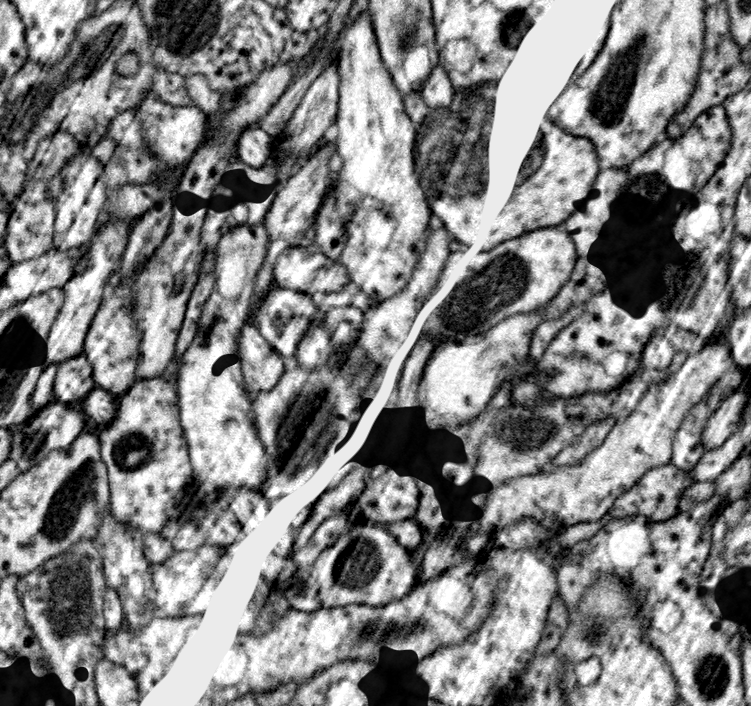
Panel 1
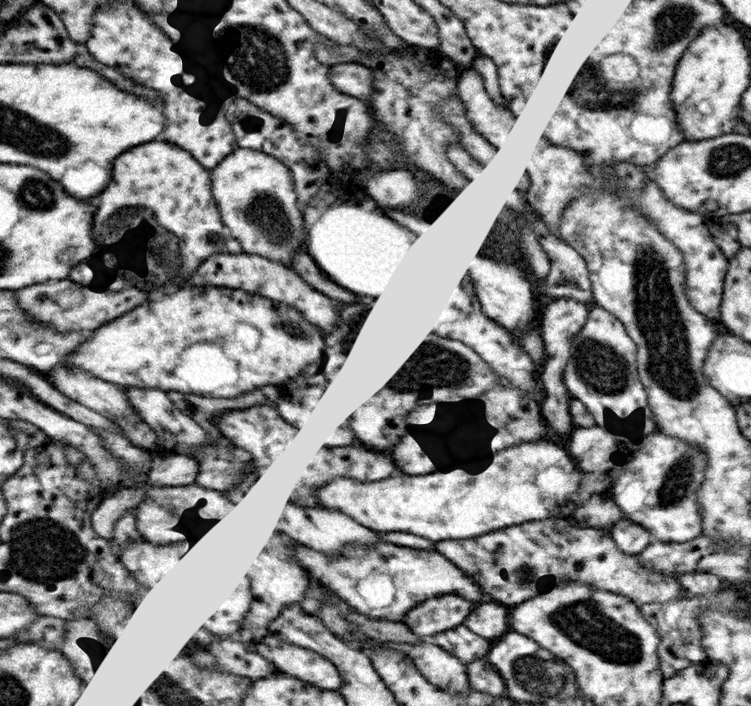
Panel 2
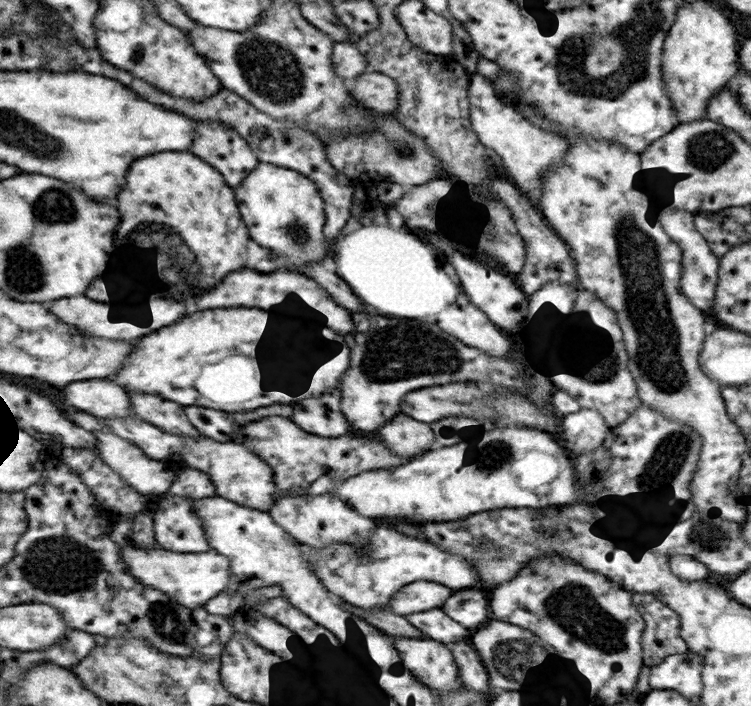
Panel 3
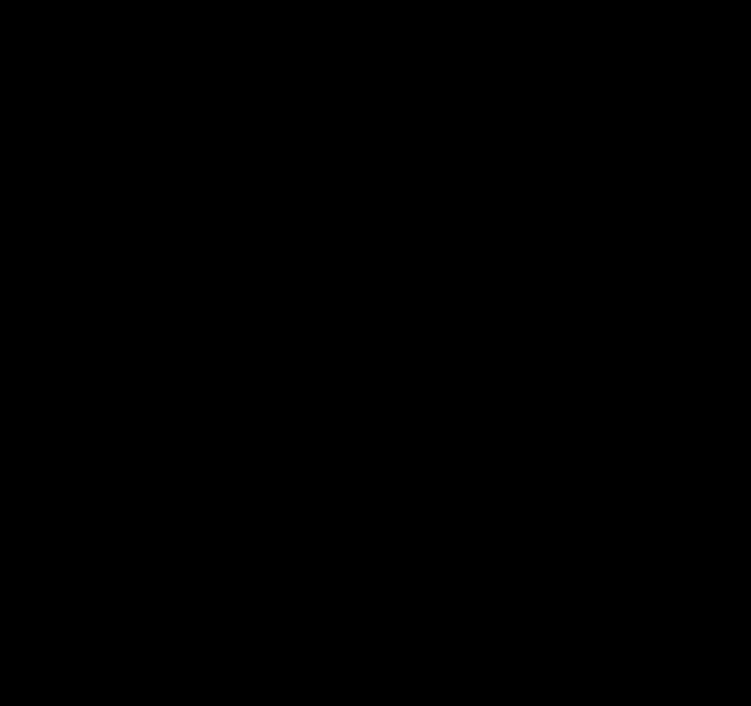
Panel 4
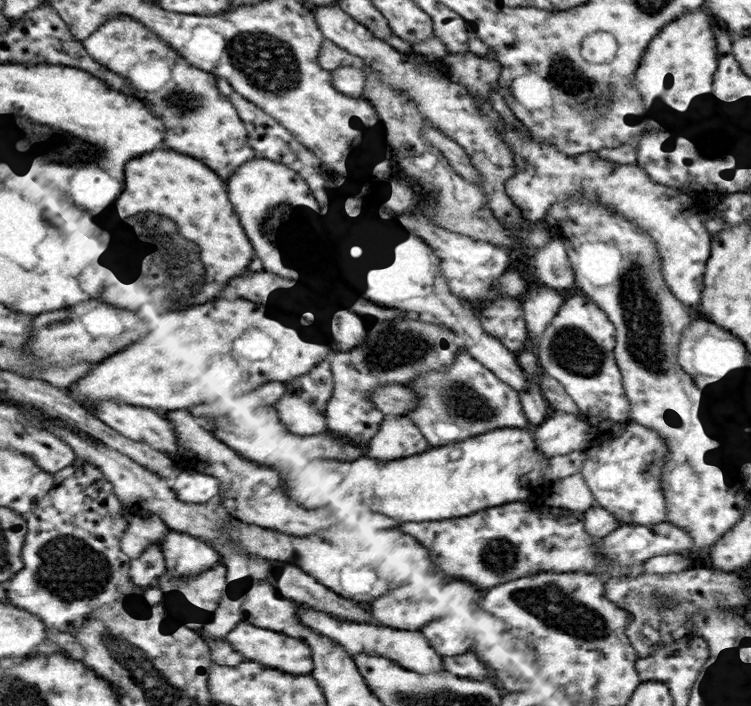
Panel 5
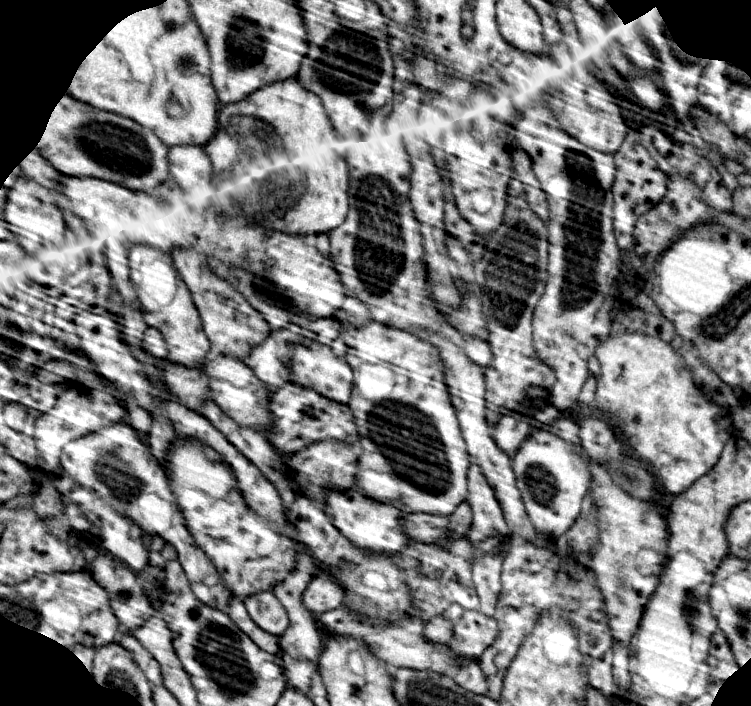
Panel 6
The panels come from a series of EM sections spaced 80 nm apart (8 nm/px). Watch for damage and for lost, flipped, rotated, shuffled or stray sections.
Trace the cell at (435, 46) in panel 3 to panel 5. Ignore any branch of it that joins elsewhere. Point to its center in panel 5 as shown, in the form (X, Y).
(406, 21)

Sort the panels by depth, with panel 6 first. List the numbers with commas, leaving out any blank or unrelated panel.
6, 1, 5, 2, 3

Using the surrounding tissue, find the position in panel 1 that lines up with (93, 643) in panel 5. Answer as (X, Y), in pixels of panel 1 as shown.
(102, 30)

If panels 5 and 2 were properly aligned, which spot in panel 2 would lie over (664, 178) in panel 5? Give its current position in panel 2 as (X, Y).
(683, 194)

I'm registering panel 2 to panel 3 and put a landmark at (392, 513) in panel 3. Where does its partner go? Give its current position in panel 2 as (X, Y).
(411, 526)

